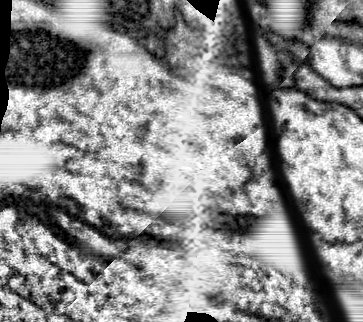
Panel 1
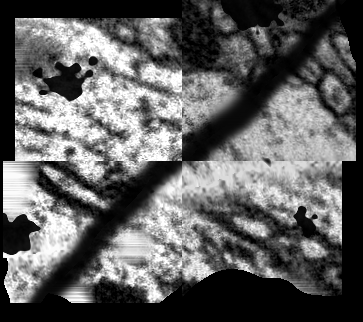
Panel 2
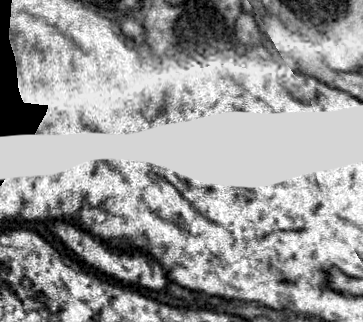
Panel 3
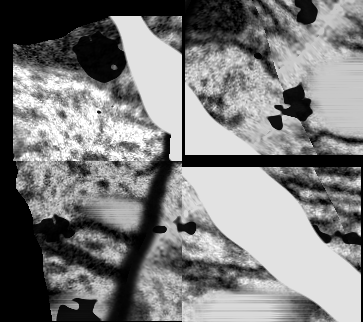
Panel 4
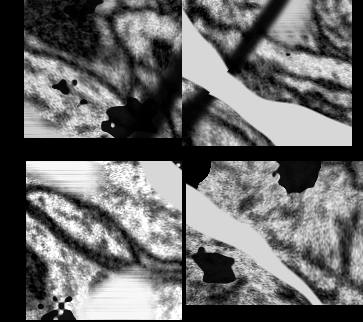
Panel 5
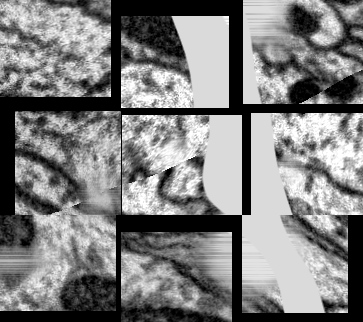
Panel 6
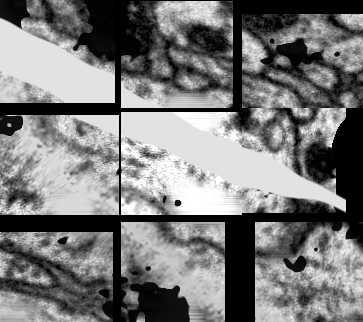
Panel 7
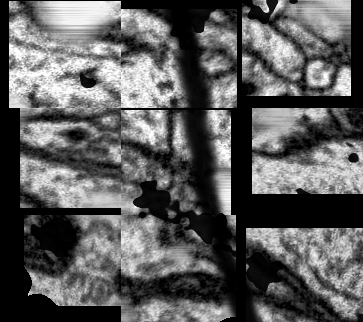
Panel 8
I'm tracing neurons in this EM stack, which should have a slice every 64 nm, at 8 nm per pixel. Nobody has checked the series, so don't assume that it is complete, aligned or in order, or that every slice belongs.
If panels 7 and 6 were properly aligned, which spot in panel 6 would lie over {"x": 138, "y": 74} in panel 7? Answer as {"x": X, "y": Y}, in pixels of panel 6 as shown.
{"x": 173, "y": 70}

